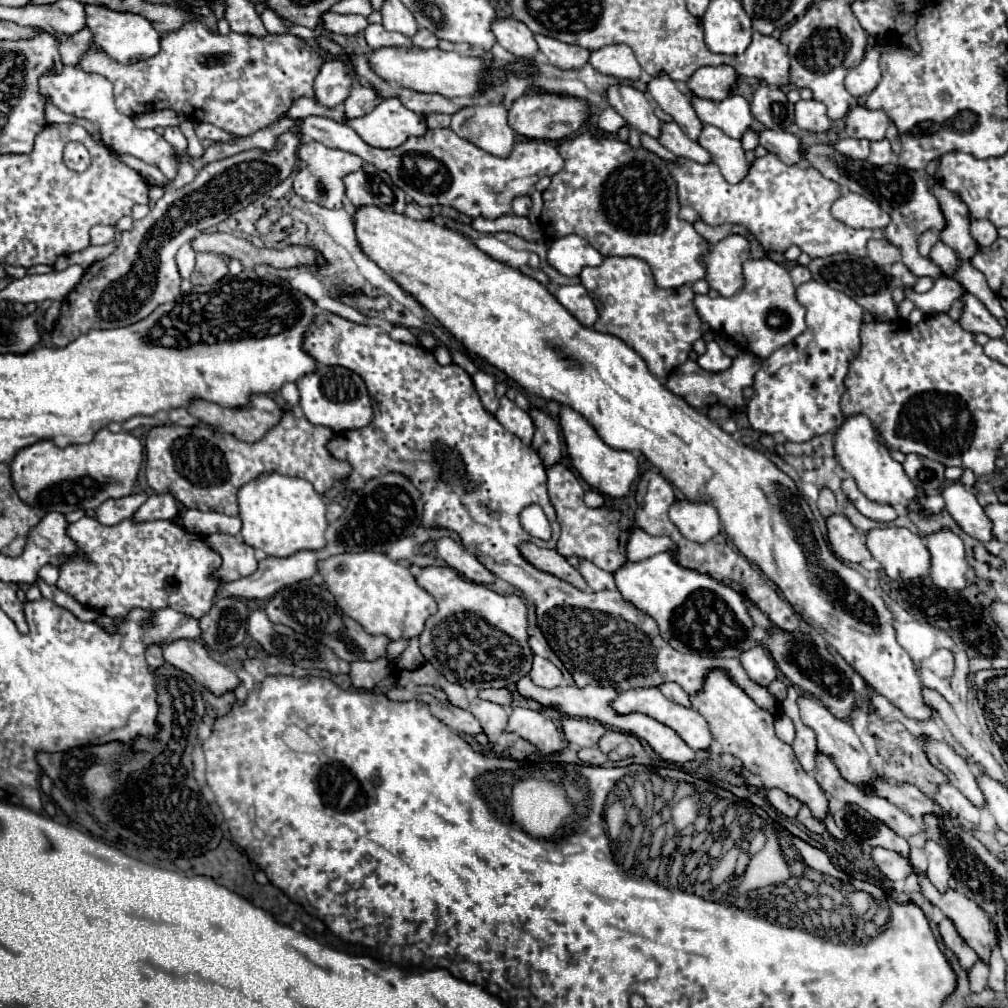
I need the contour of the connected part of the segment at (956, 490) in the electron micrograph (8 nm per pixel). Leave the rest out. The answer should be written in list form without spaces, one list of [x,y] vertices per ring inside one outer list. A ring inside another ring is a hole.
[[[954,482],[954,484],[946,486],[942,490],[942,496],[944,496],[948,512],[952,514],[952,518],[956,520],[956,524],[966,534],[970,534],[972,538],[976,538],[980,542],[994,540],[992,520],[986,516],[984,508],[976,500],[976,496],[972,492],[968,492],[964,484]]]

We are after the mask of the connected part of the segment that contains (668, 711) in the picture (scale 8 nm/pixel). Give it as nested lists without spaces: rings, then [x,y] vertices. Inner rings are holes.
[[[636,688],[636,690],[630,690],[630,692],[620,692],[612,704],[616,714],[620,716],[628,716],[628,714],[634,714],[634,712],[640,712],[640,714],[648,714],[650,718],[656,718],[658,722],[666,724],[668,728],[672,728],[692,750],[706,750],[710,748],[710,744],[714,742],[712,738],[712,732],[704,720],[702,714],[698,714],[696,710],[692,708],[684,708],[672,700],[668,700],[658,688]]]

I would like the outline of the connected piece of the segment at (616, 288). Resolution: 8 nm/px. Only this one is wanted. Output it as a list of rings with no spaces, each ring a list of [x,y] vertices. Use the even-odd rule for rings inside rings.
[[[608,256],[604,258],[600,266],[584,268],[580,274],[580,280],[582,280],[582,286],[590,292],[590,298],[594,300],[598,314],[600,314],[598,324],[594,324],[594,328],[598,332],[606,332],[606,334],[612,334],[624,340],[630,348],[634,348],[644,358],[652,374],[666,378],[674,366],[688,360],[694,340],[702,336],[702,330],[700,330],[702,322],[692,306],[692,300],[694,300],[692,286],[686,284],[686,286],[678,286],[670,290],[658,288],[650,266],[642,258],[636,258],[636,256]]]

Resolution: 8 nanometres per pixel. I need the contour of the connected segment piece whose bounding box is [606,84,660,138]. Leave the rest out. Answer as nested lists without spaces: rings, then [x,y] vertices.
[[[612,84],[606,90],[606,100],[630,126],[658,138],[660,120],[654,116],[648,96],[642,90],[628,84]]]

